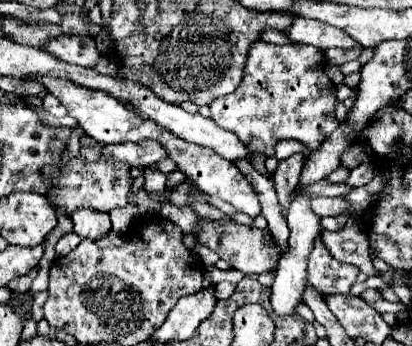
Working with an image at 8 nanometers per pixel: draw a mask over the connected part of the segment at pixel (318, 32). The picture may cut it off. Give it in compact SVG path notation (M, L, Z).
M296 17L292 21L292 25L288 29L284 29L284 35L292 41L292 43L306 43L306 45L314 45L322 51L330 49L330 47L342 47L342 49L352 49L358 43L346 35L344 31L336 29L336 27L328 27L328 23L320 23L314 19L304 19L304 17Z

